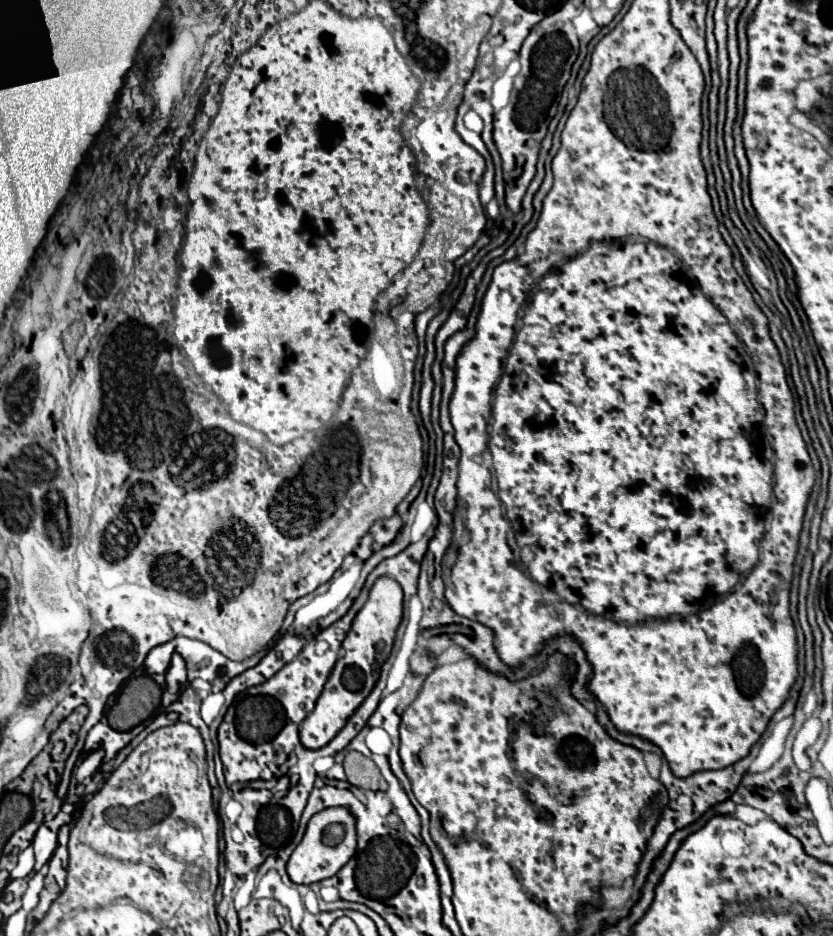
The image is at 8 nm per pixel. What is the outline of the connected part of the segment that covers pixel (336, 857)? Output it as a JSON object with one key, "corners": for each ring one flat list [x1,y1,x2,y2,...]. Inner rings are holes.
{"corners":[[327,808,309,820,303,840,293,850,287,862,287,874,295,884,321,882,325,878,335,876,349,862,355,850,357,850,355,818,345,808]]}

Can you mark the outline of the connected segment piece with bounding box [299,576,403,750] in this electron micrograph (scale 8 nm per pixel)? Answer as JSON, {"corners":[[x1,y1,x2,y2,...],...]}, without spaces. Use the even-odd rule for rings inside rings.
{"corners":[[383,576,375,582,375,586,369,592,369,600,355,616,353,626,347,638,343,640,343,650,341,650,343,656,337,660,315,704,315,710,303,720,299,728,301,744,307,750,319,750,325,744,329,744,335,738,335,734,347,724,353,712,361,706,361,702,371,694,371,690,379,680,381,666,391,654,395,632,401,624,401,618,403,618,403,590,393,578]]}

